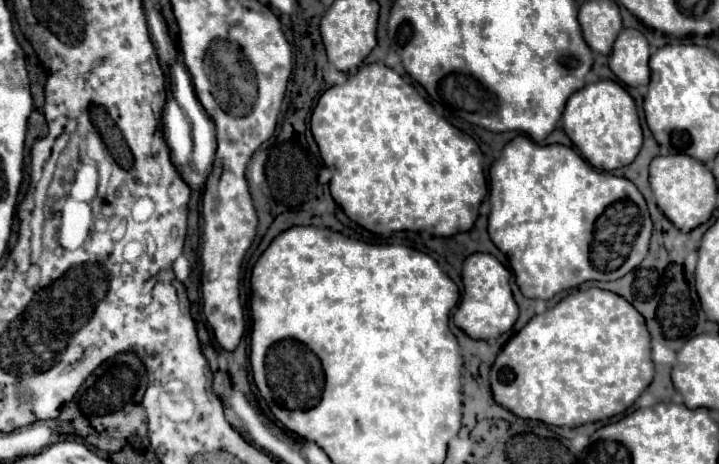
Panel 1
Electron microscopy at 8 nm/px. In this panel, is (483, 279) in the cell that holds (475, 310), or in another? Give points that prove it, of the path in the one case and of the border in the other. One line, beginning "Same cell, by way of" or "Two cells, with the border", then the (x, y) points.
Same cell, by way of (468, 290)

